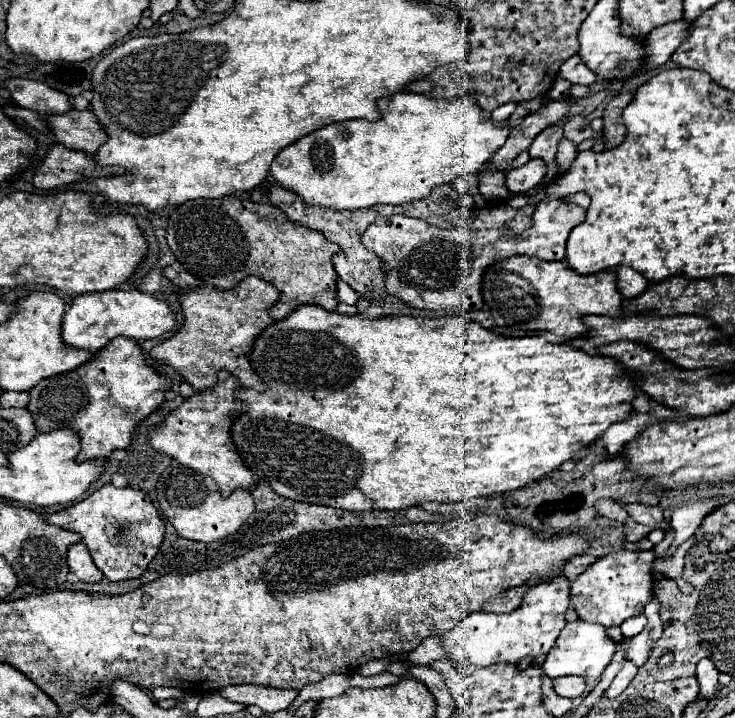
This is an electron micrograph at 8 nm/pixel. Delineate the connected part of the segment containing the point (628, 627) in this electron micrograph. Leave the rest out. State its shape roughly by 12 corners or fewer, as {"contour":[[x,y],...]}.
{"contour":[[645,614],[621,624],[625,638],[639,634],[647,624]]}

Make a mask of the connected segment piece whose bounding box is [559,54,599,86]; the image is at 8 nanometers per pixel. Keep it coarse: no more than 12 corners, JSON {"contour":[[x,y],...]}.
{"contour":[[579,54],[561,66],[559,74],[571,84],[595,84],[599,78]]}

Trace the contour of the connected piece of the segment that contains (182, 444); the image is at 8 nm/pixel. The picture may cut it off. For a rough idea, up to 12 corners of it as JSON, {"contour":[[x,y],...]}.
{"contour":[[235,376],[187,398],[149,432],[151,446],[229,496],[257,484],[231,424]]}

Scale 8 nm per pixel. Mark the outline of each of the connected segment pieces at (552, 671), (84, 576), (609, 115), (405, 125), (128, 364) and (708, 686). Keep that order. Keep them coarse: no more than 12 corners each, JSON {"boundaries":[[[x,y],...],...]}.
{"boundaries":[[[567,624],[543,672],[599,678],[615,654],[601,624]],[[83,542],[69,548],[69,570],[81,582],[95,584],[103,572]],[[633,94],[615,96],[603,114],[607,150],[619,146],[623,128],[623,108]],[[399,92],[383,118],[283,148],[275,182],[357,210],[427,198],[505,144],[471,96]],[[135,340],[41,380],[39,432],[73,428],[77,462],[129,448],[171,380]],[[711,658],[696,667],[701,700],[713,700],[717,690],[717,668]]]}

